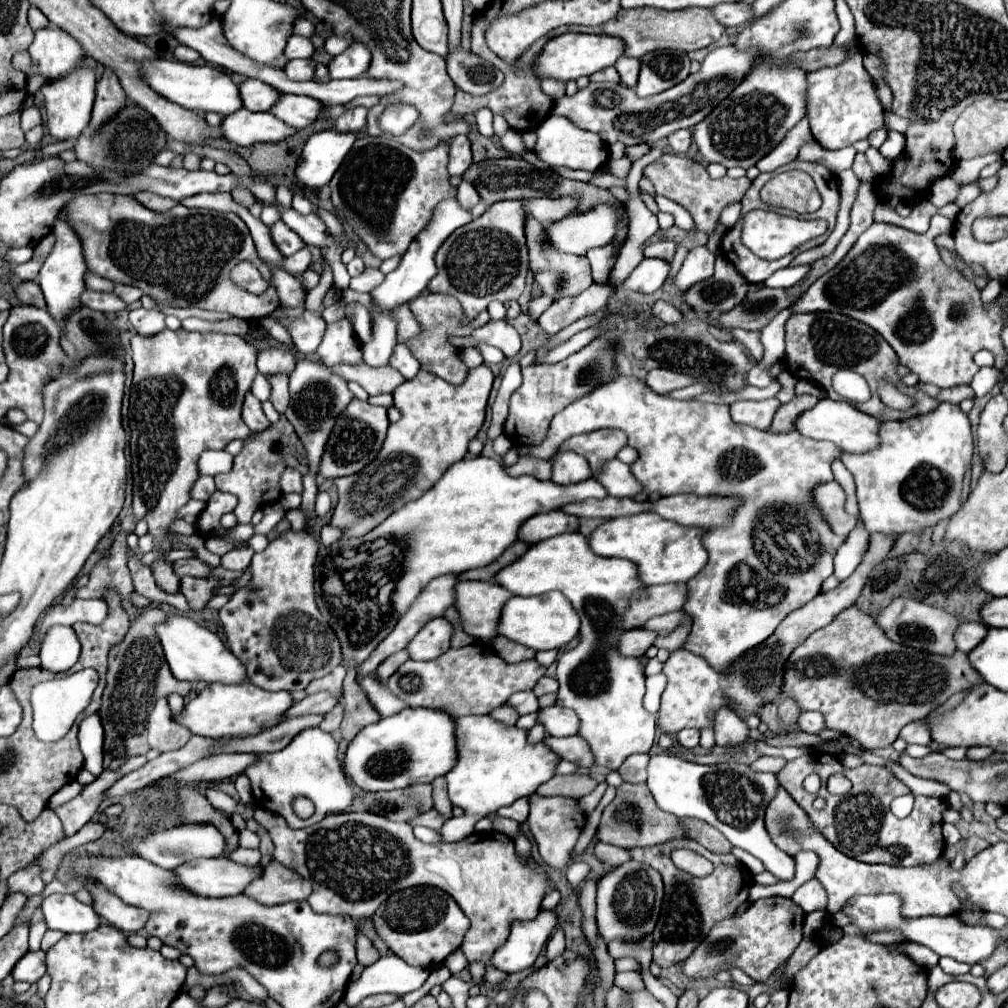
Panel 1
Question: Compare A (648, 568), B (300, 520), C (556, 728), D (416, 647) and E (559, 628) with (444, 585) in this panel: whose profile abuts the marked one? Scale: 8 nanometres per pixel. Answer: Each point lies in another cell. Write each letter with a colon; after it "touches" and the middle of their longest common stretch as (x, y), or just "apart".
A: apart
B: apart
C: apart
D: touches (421, 628)
E: apart

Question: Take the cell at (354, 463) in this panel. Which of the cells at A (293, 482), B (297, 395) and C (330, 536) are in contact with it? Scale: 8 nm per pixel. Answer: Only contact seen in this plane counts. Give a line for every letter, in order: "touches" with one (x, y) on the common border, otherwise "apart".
A: apart
B: touches (329, 436)
C: apart

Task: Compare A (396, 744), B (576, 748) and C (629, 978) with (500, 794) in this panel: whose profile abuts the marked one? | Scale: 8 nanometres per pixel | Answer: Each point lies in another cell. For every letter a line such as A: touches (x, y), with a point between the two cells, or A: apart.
A: touches (455, 747)
B: touches (550, 750)
C: apart

